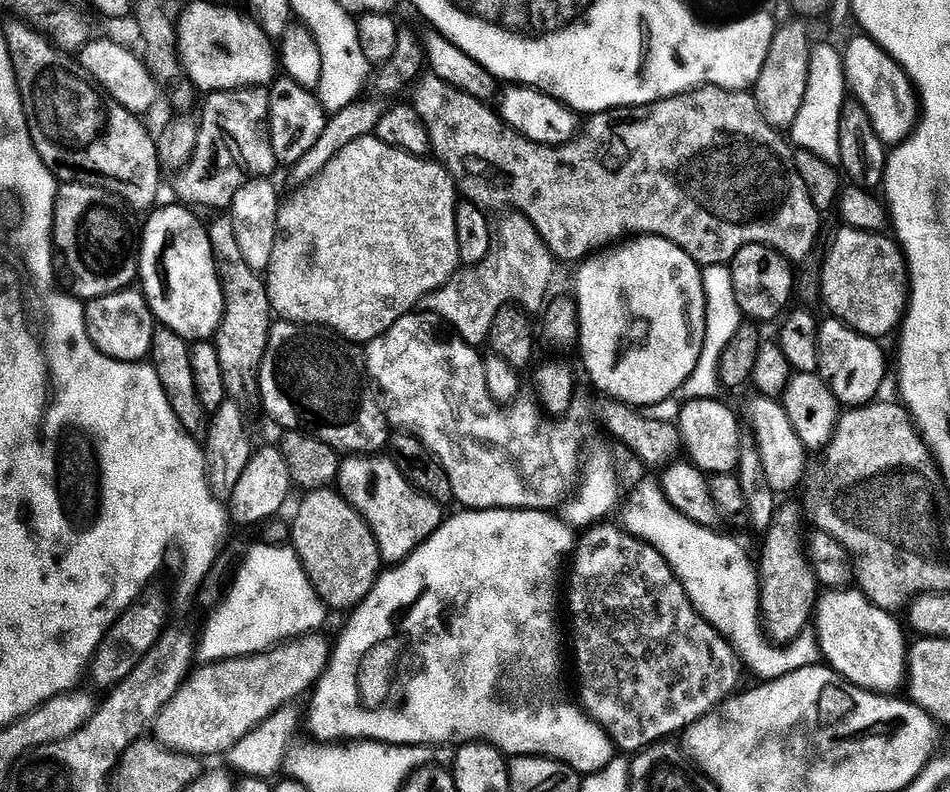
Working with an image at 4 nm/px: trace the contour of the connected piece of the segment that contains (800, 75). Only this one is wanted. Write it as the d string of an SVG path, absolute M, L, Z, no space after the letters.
M800 18L792 19L796 20L789 24L781 23L777 27L766 54L766 62L762 66L762 74L758 74L754 85L754 95L762 114L775 128L781 130L791 129L792 123L798 118L798 110L802 110L814 47L814 40L808 37L808 28L804 25L807 23Z

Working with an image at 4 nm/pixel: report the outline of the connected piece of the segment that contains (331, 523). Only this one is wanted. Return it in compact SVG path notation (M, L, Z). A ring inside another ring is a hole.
M319 488L303 498L292 524L291 547L296 549L296 556L325 605L329 609L354 610L368 597L381 574L378 542L362 514L339 491Z

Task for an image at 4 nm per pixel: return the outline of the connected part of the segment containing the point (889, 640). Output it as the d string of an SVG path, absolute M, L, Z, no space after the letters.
M849 586L849 588L840 588L837 592L828 592L819 597L816 601L816 607L814 609L814 628L816 624L816 636L820 639L820 652L825 656L827 667L835 670L837 674L840 675L847 683L855 684L857 688L864 688L867 692L879 692L881 694L892 694L895 693L895 688L899 686L904 680L904 669L907 663L908 649L909 645L904 644L904 632L905 629L902 627L900 629L900 624L896 621L897 617L891 612L887 612L884 608L879 608L870 603L870 601L864 597L864 593L857 590L855 587Z

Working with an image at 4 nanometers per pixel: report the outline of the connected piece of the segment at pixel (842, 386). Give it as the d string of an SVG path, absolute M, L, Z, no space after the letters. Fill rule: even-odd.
M828 318L819 325L820 351L819 376L830 386L834 398L849 409L863 408L877 399L880 387L884 384L884 375L888 372L888 364L884 361L884 352L871 336L863 336L841 320Z

